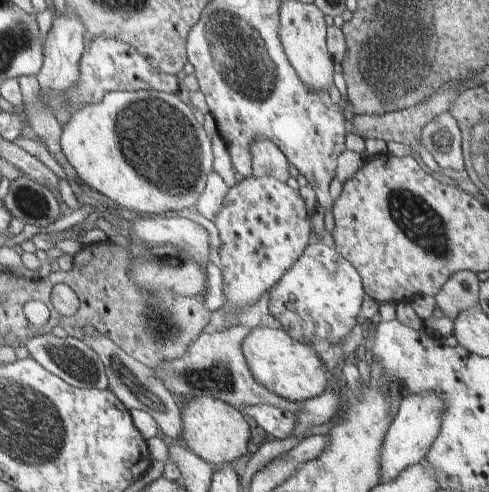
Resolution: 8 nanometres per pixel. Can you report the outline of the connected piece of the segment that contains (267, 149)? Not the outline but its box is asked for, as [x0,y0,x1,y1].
[250,139,290,182]

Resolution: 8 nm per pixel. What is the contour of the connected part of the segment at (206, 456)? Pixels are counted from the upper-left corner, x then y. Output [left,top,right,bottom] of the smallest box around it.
[181,397,251,466]

